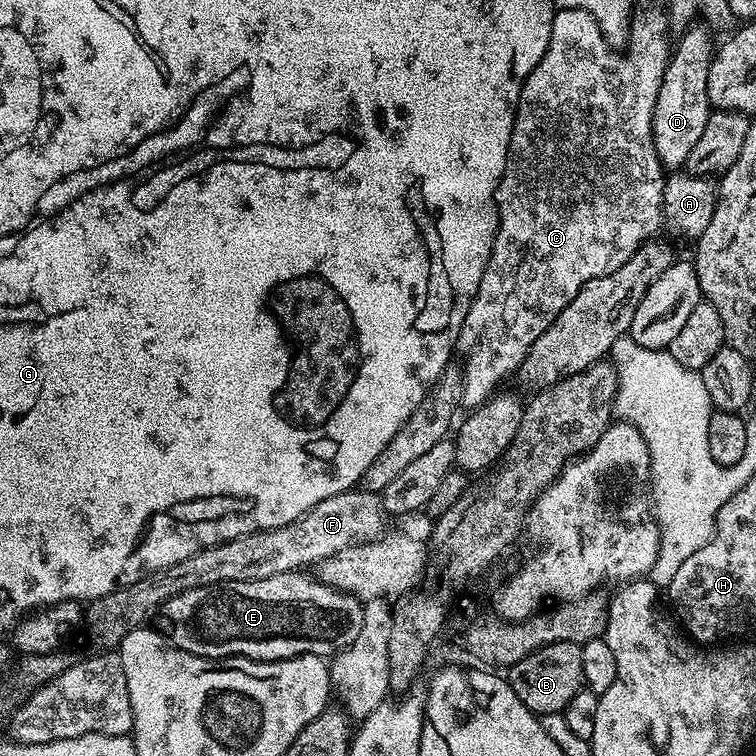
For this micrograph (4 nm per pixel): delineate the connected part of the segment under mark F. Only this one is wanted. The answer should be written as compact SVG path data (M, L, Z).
M349 490L334 494L286 526L204 548L174 566L145 574L128 588L112 592L102 600L91 601L82 616L83 627L88 627L89 638L100 647L97 649L119 649L128 629L151 625L159 617L161 606L186 590L226 582L250 582L307 569L307 564L317 565L334 553L353 548L356 543L369 544L371 540L379 540L386 532L384 519L384 505L377 493Z

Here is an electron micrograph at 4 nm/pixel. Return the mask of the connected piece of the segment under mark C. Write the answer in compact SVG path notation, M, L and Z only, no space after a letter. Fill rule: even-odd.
M648 4L645 8L637 7L632 13L632 19L630 21L630 31L627 33L626 39L628 39L628 49L625 52L615 52L611 48L609 41L606 39L603 32L600 30L599 24L597 24L594 17L589 12L582 10L581 8L561 8L557 7L552 14L552 33L550 34L550 42L548 43L548 49L546 54L542 54L542 58L538 62L538 66L534 66L534 70L524 80L524 85L520 91L520 101L516 107L516 121L512 127L512 133L510 134L510 146L508 147L508 161L504 167L504 173L500 179L500 189L496 192L496 203L500 210L500 225L496 231L496 241L492 247L492 253L488 259L488 265L486 270L482 274L482 282L478 286L476 291L476 297L472 299L472 305L470 310L466 314L466 318L462 322L462 330L460 331L460 339L458 341L458 352L464 355L464 373L460 376L459 387L462 389L462 404L465 409L471 410L477 408L479 404L484 404L488 400L489 396L493 395L501 387L500 382L508 375L515 373L519 369L520 364L526 358L526 354L530 350L530 346L534 346L534 342L538 342L538 338L542 338L549 326L554 322L554 318L558 318L558 314L562 314L562 310L566 310L566 306L576 297L578 290L582 290L582 286L586 286L586 282L590 282L594 278L599 276L605 276L608 272L618 270L618 266L622 266L626 261L635 254L640 248L641 244L645 240L649 239L653 235L652 232L656 227L661 227L662 213L664 211L664 182L666 179L666 170L660 165L660 159L654 148L654 134L652 133L652 119L654 118L654 102L658 98L658 90L662 86L664 81L664 71L668 65L668 58L670 55L670 40L668 44L668 24L670 25L670 17L663 7L660 8L656 4Z

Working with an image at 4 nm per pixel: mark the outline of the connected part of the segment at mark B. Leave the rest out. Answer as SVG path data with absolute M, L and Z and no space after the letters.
M554 642L534 650L526 658L522 658L507 669L508 685L518 694L518 698L537 716L563 713L565 706L584 688L582 674L582 650L579 644L570 642Z

